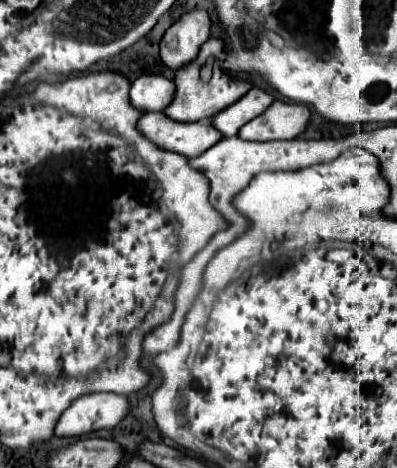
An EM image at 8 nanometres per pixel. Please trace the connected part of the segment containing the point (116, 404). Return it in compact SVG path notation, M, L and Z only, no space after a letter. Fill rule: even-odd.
M93 393L83 395L61 415L55 435L79 437L99 429L113 429L131 413L131 403L125 395Z

